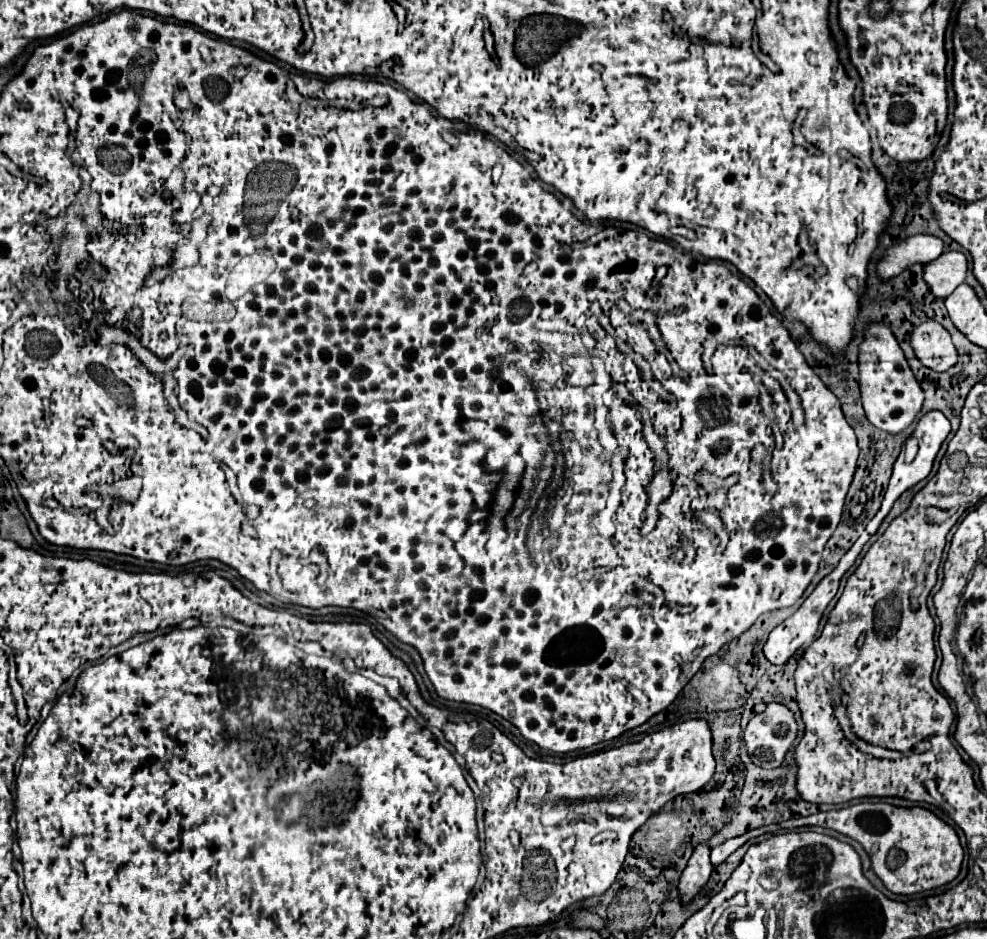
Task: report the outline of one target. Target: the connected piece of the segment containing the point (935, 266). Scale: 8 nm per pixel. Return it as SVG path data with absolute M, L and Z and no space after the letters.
M946 251L938 259L924 265L924 281L934 297L946 299L960 283L964 283L968 261L964 253Z

